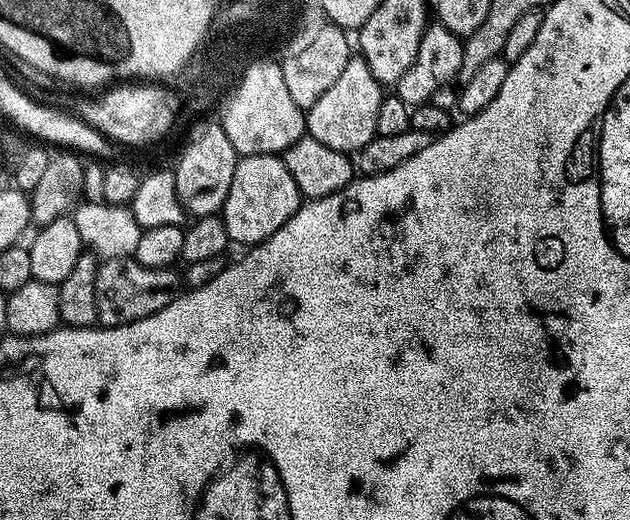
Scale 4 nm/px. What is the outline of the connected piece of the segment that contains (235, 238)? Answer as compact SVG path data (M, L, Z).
M279 155L239 157L234 166L234 182L222 209L224 225L233 245L255 246L274 235L299 210L302 197L290 170L286 170Z

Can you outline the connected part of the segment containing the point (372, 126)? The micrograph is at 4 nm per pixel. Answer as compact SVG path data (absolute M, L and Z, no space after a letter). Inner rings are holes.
M353 55L346 62L346 70L342 70L342 74L338 74L338 82L334 82L334 86L330 86L330 90L326 90L326 94L322 94L322 98L318 98L318 102L314 102L314 106L307 109L307 135L318 138L318 142L322 142L322 146L330 146L339 152L359 153L361 148L364 148L377 136L378 106L382 106L385 95L385 89L374 78L374 74L370 74L370 66L366 66L363 56Z

